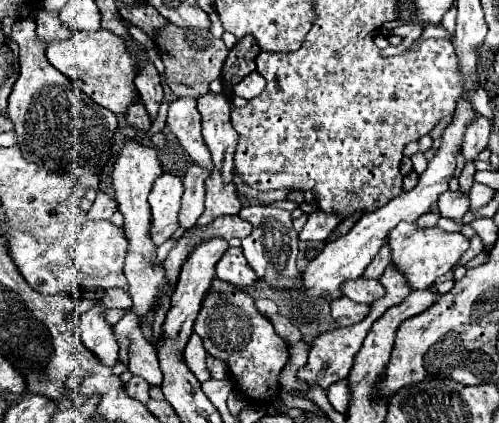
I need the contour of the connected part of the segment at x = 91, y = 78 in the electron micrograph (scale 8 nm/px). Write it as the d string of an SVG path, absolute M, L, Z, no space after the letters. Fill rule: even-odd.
M98 29L94 33L76 31L68 41L52 41L46 49L48 61L64 75L72 77L78 87L98 105L110 109L116 115L126 115L128 107L138 103L138 91L134 85L140 63L134 53L130 53L124 37L114 35L106 29Z

